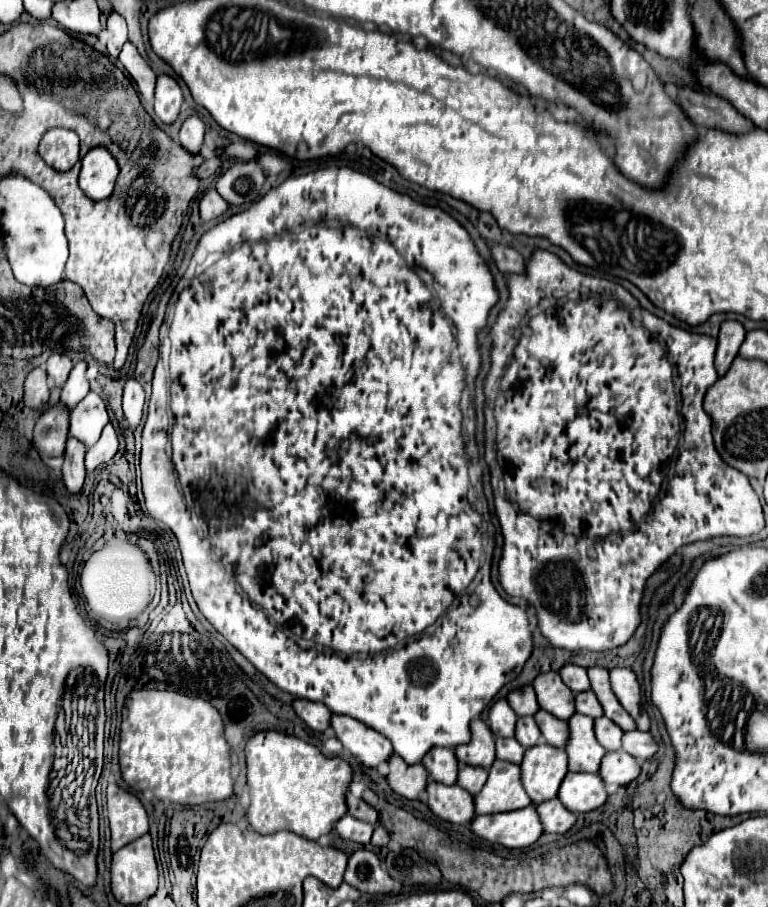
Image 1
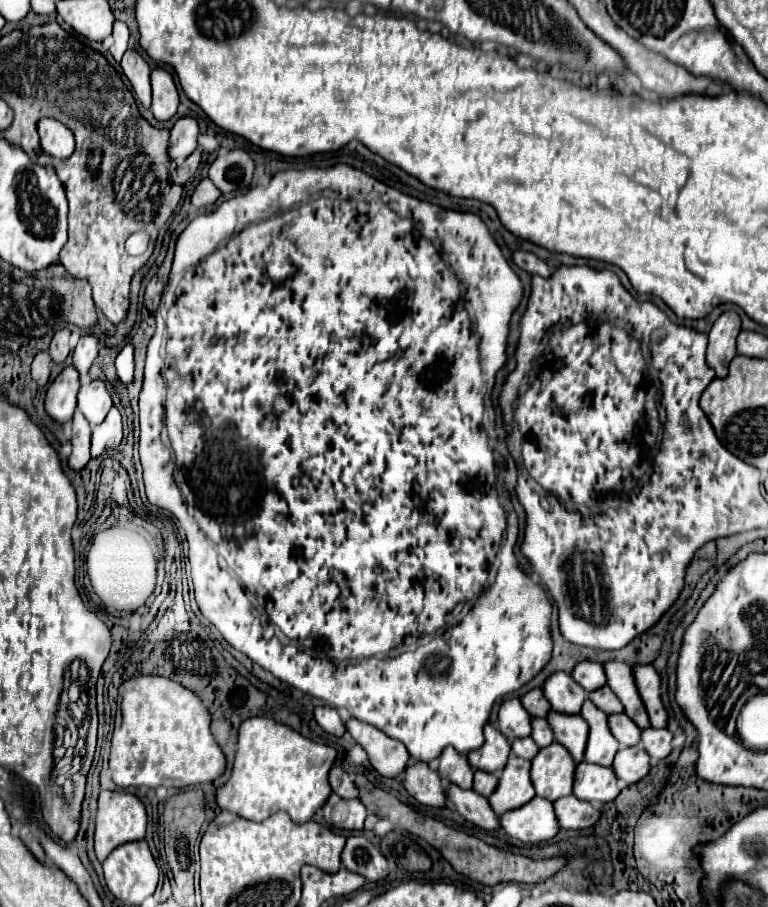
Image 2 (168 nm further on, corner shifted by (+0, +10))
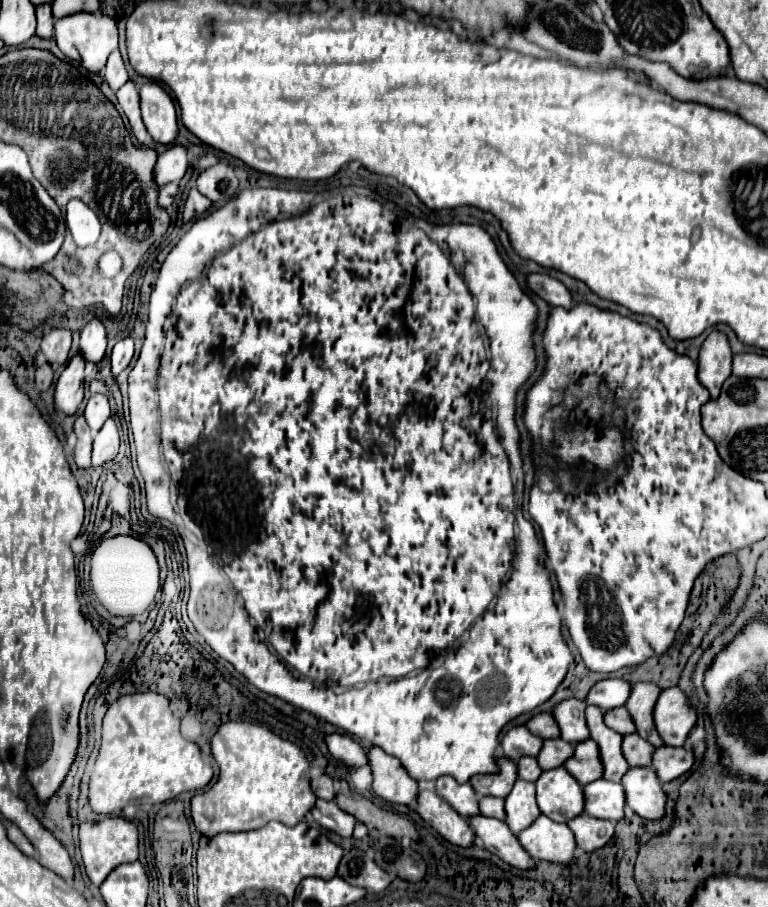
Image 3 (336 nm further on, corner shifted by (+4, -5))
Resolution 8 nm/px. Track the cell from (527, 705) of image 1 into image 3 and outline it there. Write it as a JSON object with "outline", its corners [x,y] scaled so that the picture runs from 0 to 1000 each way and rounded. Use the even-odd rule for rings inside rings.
{"outline":[[[703,785],[703,787],[698,787],[698,789],[693,789],[688,796],[685,796],[685,803],[693,807],[693,809],[698,809],[698,811],[703,811],[703,814],[727,814],[729,809],[729,805],[727,805],[727,798],[724,798],[724,794],[719,792],[719,787],[714,787],[714,785]]]}

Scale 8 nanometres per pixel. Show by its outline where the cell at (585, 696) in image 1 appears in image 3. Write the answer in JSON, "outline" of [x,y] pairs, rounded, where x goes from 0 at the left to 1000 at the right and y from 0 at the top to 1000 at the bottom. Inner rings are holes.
{"outline":[[[810,778],[786,785],[786,798],[807,809],[823,809],[828,805],[823,798],[823,792],[818,789],[818,785]]]}

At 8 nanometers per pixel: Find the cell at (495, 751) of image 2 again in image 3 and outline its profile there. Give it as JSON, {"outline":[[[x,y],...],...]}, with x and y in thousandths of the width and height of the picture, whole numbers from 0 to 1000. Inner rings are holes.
{"outline":[[[656,834],[646,836],[648,851],[643,853],[620,853],[612,858],[612,867],[620,871],[622,878],[648,878],[656,880],[667,871],[669,860],[674,858],[672,842]]]}

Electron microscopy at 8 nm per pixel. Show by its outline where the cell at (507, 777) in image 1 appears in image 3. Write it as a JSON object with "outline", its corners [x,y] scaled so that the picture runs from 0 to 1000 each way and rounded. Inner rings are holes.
{"outline":[[[672,860],[667,873],[659,878],[659,908],[661,913],[674,920],[677,915],[688,913],[701,900],[703,893],[698,889],[698,880],[695,880],[695,862],[685,862],[685,860]]]}

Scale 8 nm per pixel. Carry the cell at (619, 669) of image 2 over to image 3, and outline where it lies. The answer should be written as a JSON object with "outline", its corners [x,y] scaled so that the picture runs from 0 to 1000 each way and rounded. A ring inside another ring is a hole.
{"outline":[[[831,752],[831,754],[823,754],[820,767],[813,776],[828,798],[828,809],[836,811],[839,816],[844,816],[852,825],[865,820],[865,818],[859,818],[859,811],[857,811],[857,807],[852,803],[852,794],[849,794],[849,776],[854,776],[857,765],[859,765],[859,759],[854,754]]]}

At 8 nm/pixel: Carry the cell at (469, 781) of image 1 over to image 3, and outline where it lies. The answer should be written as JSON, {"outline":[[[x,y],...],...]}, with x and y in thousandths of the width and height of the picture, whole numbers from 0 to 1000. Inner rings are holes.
{"outline":[[[646,878],[625,880],[625,897],[656,904],[656,882],[651,882]]]}

